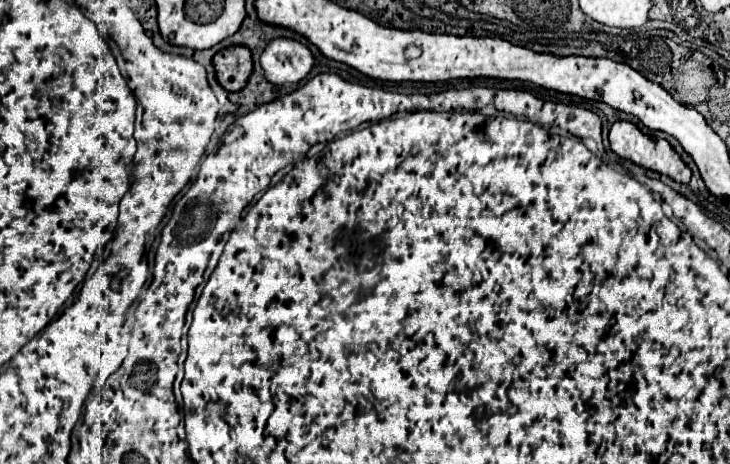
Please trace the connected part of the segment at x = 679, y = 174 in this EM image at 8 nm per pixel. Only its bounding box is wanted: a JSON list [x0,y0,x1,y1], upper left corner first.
[608,121,690,183]

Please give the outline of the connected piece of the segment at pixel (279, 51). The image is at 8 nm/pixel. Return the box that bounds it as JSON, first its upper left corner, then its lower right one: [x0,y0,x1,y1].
[260,39,314,85]

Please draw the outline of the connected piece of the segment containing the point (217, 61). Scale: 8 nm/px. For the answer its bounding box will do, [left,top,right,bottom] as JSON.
[212,47,252,91]

